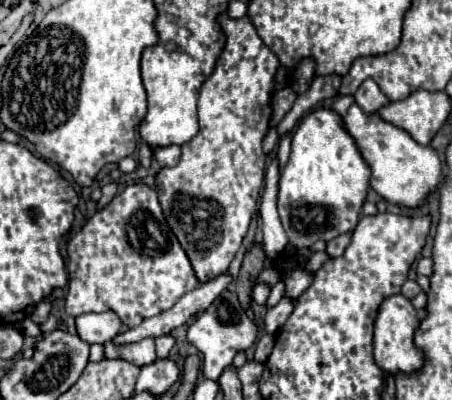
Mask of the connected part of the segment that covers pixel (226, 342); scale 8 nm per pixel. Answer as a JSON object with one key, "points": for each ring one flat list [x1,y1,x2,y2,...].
{"points":[[224,290,224,294,220,294,220,298,216,298,212,306,196,318,196,322,190,328,188,342,202,354,202,376,216,382,220,374,232,364,234,356,240,350,248,350,256,342,256,334,256,324,242,310,236,294]]}

